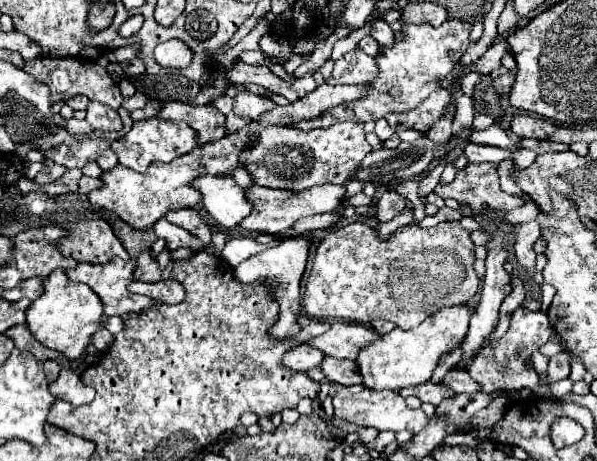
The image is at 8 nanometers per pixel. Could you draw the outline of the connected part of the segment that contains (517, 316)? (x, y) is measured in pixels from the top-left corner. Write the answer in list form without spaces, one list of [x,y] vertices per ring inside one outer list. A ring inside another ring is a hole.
[[[518,308],[512,314],[508,332],[500,340],[494,340],[480,350],[478,358],[470,364],[468,374],[482,386],[484,392],[500,392],[500,390],[512,392],[512,390],[522,390],[522,388],[536,388],[536,396],[554,398],[550,392],[550,386],[542,384],[536,370],[528,368],[528,358],[534,351],[538,351],[544,342],[550,340],[552,332],[554,332],[552,324],[544,312],[532,312],[528,308]]]

